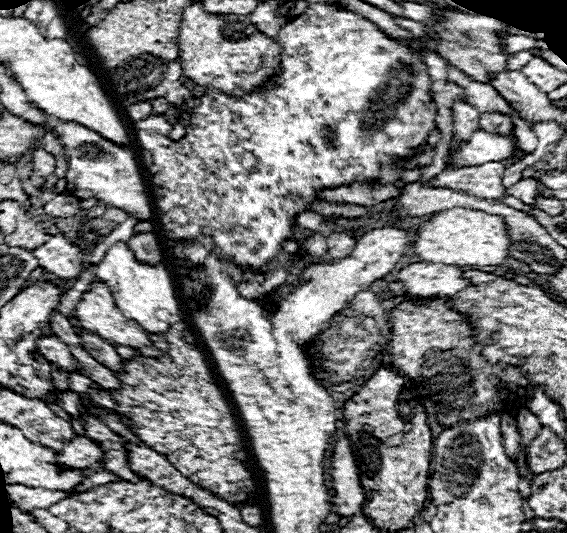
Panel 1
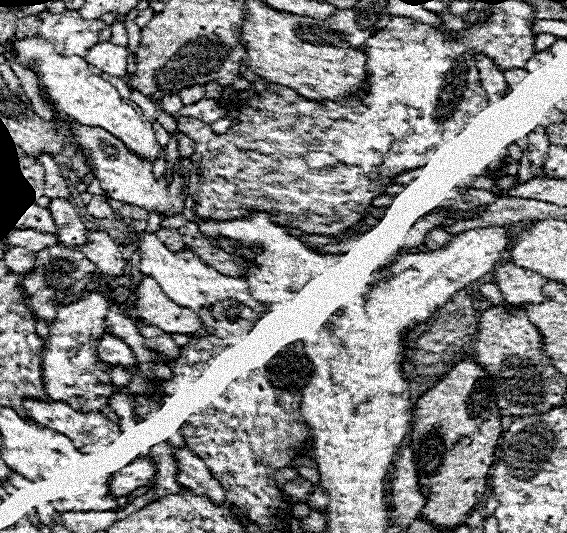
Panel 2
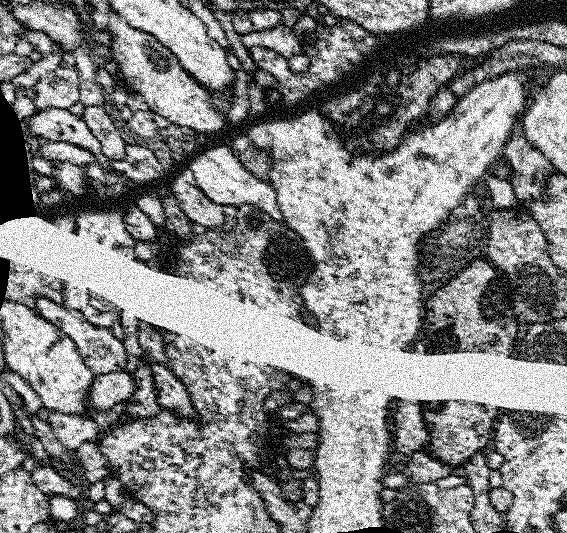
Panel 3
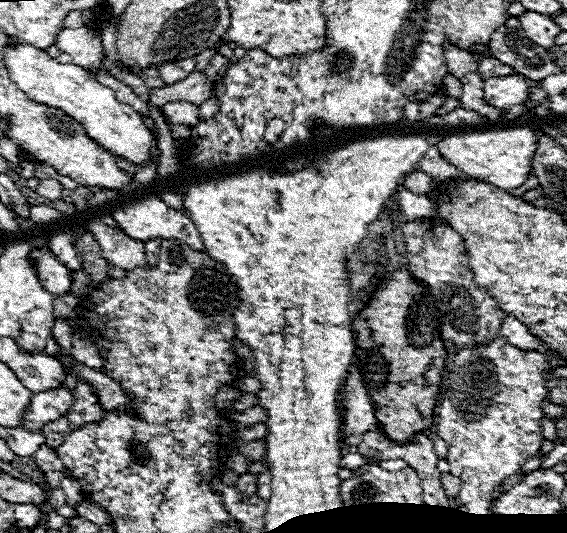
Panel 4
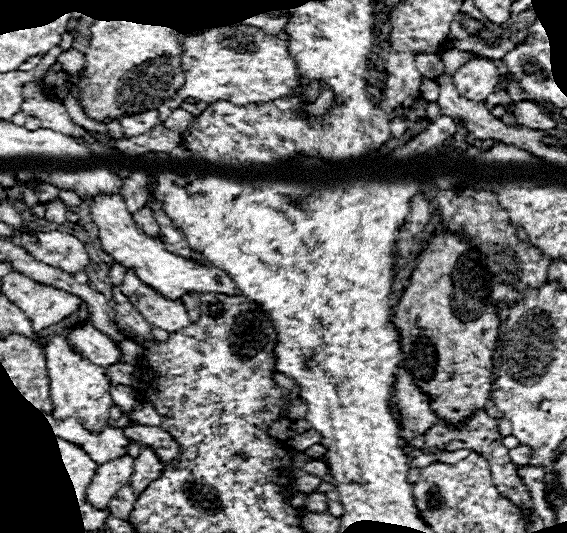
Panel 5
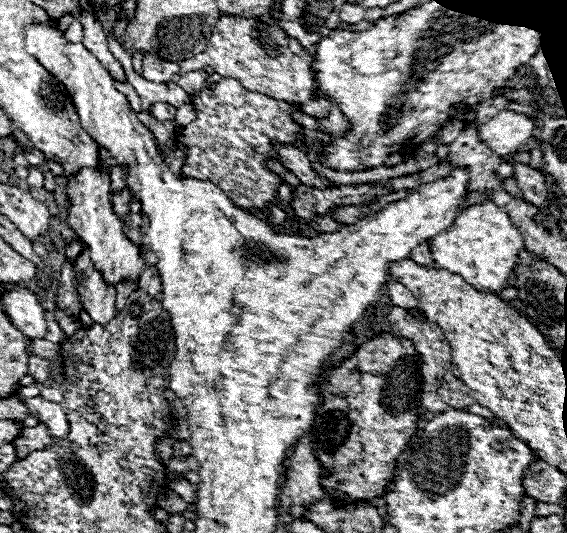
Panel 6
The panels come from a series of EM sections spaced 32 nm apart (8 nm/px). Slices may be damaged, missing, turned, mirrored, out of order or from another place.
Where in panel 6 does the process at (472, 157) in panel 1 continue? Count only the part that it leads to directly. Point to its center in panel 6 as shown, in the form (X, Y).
(509, 132)

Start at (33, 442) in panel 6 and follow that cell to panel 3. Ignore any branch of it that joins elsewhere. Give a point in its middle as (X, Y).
(146, 404)

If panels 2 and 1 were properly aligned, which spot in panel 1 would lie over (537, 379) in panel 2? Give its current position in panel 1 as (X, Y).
(463, 372)

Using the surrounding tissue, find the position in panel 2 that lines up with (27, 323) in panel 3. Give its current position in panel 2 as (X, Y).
(16, 425)

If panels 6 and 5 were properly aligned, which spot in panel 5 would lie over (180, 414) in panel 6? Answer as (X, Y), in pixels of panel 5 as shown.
(293, 393)

